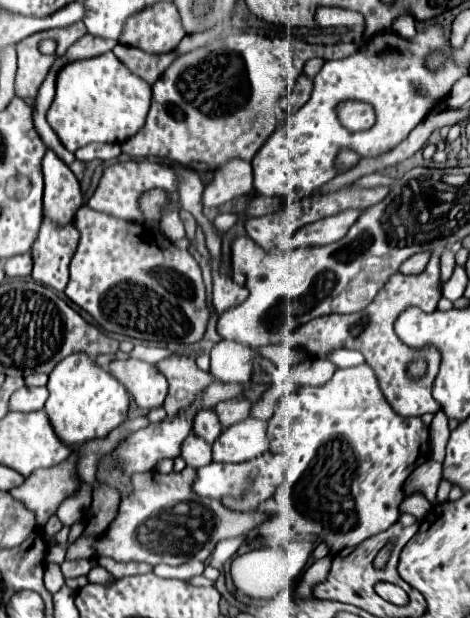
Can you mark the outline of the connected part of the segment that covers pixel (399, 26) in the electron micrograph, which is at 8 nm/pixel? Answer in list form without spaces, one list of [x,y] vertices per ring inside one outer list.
[[[400,16],[392,24],[392,30],[404,39],[410,39],[416,35],[415,19],[412,16]]]

